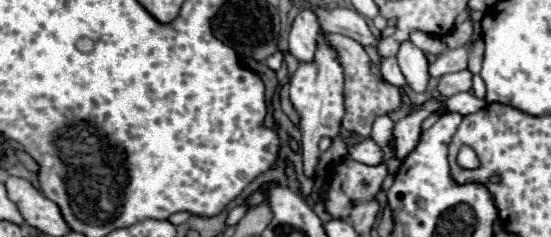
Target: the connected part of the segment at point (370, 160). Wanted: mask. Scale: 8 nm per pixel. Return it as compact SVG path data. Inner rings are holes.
M370 138L356 144L356 146L350 146L348 150L350 150L352 160L356 160L360 164L366 164L366 166L378 166L384 160L382 148L378 148L378 144L374 140L370 140Z

